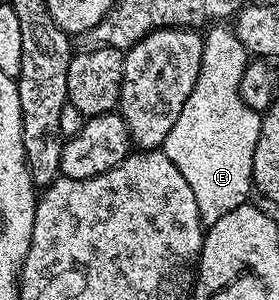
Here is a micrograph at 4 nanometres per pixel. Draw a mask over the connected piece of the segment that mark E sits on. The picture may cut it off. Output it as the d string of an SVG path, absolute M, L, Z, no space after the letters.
M227 24L212 25L203 40L197 84L193 84L193 92L189 92L189 100L185 100L181 116L177 116L177 124L169 128L169 136L165 136L161 147L189 183L204 227L217 224L221 216L244 205L253 194L253 152L261 136L263 120L259 112L249 108L239 92L248 63L248 52L234 29Z

